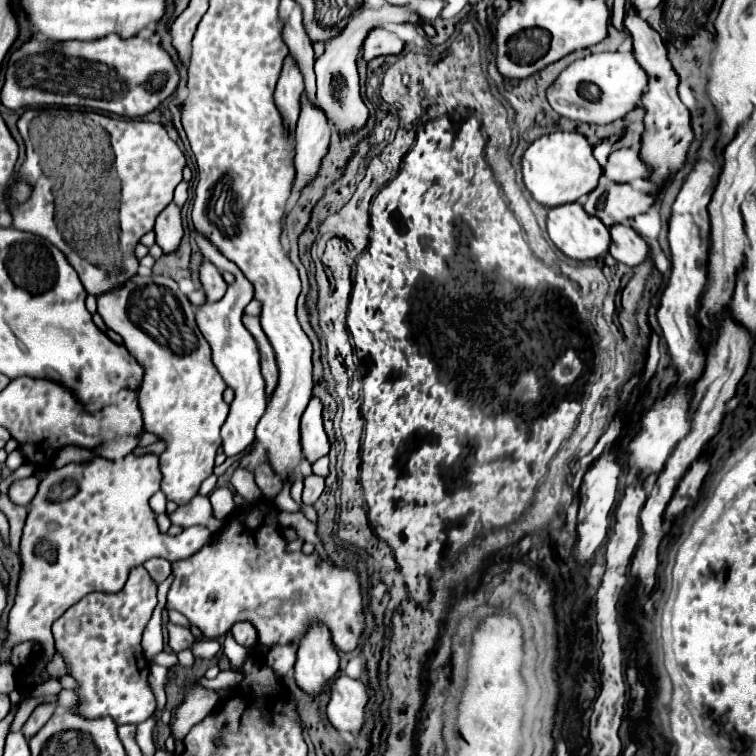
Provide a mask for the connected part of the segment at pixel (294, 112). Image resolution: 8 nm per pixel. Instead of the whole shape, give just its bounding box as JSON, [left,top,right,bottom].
[274,56,304,130]

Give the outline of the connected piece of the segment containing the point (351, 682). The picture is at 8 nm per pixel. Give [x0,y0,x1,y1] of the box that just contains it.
[328,676,368,734]

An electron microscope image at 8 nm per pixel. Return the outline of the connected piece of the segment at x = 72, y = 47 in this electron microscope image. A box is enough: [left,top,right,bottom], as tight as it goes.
[2,30,180,118]

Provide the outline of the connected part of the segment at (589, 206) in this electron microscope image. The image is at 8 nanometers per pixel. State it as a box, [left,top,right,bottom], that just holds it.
[584,184,654,228]

